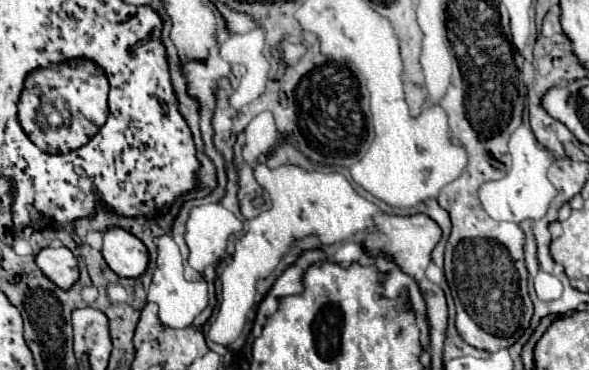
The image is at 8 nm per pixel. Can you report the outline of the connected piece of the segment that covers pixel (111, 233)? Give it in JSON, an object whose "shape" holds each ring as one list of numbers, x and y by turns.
{"shape":[[111,226,103,232,103,250,101,250,109,268,125,278,137,278,147,268,147,248,131,232]]}

